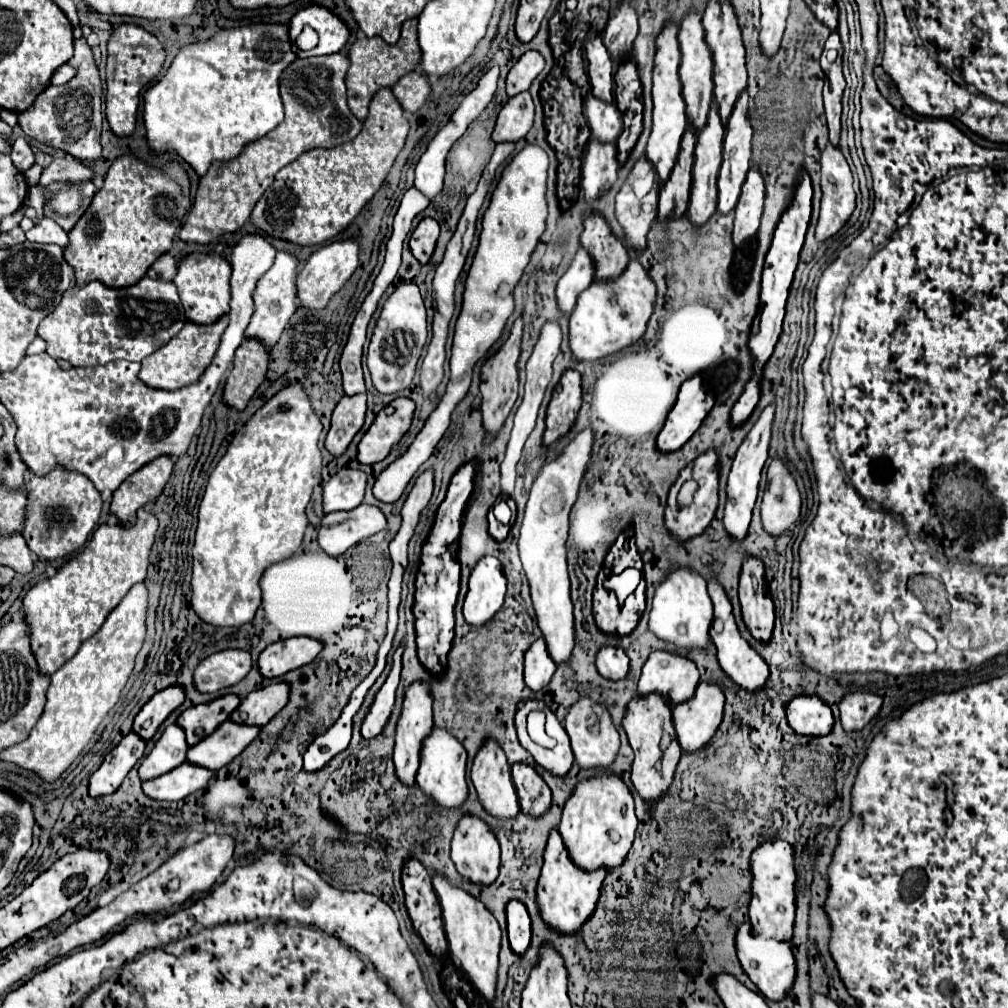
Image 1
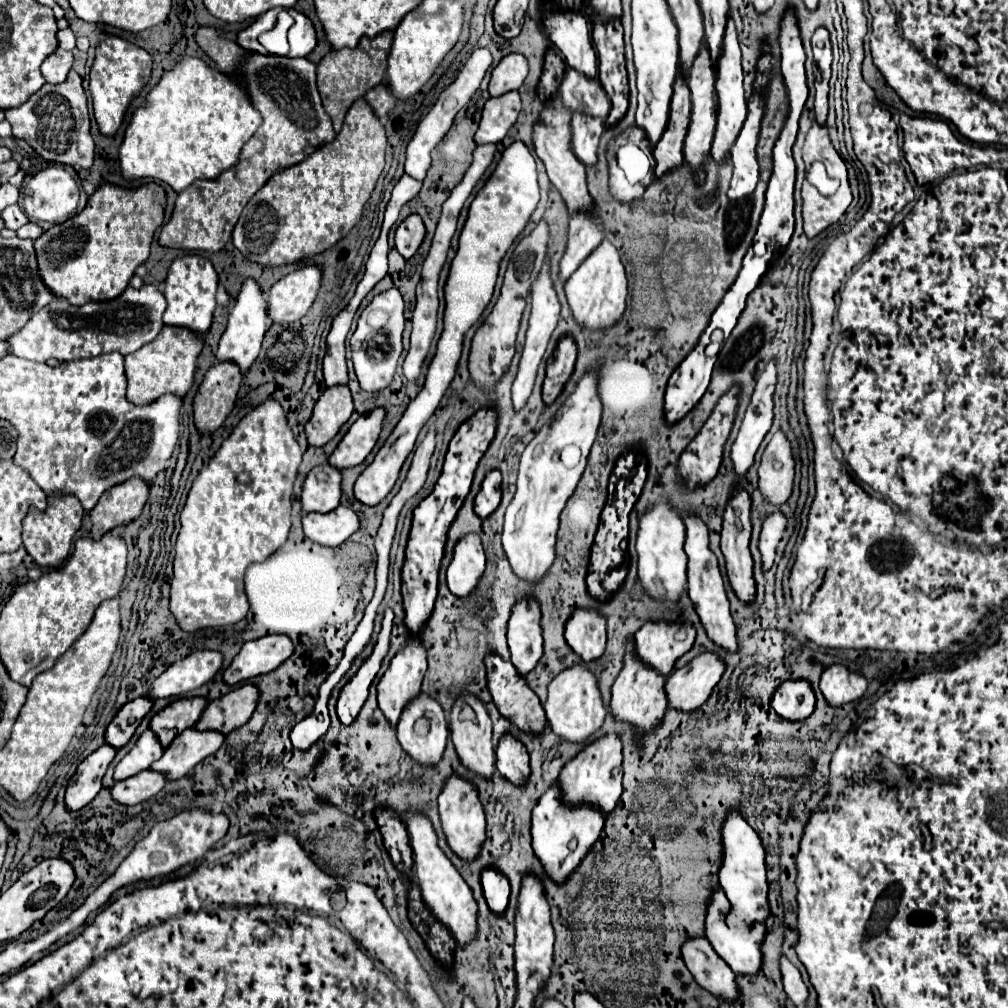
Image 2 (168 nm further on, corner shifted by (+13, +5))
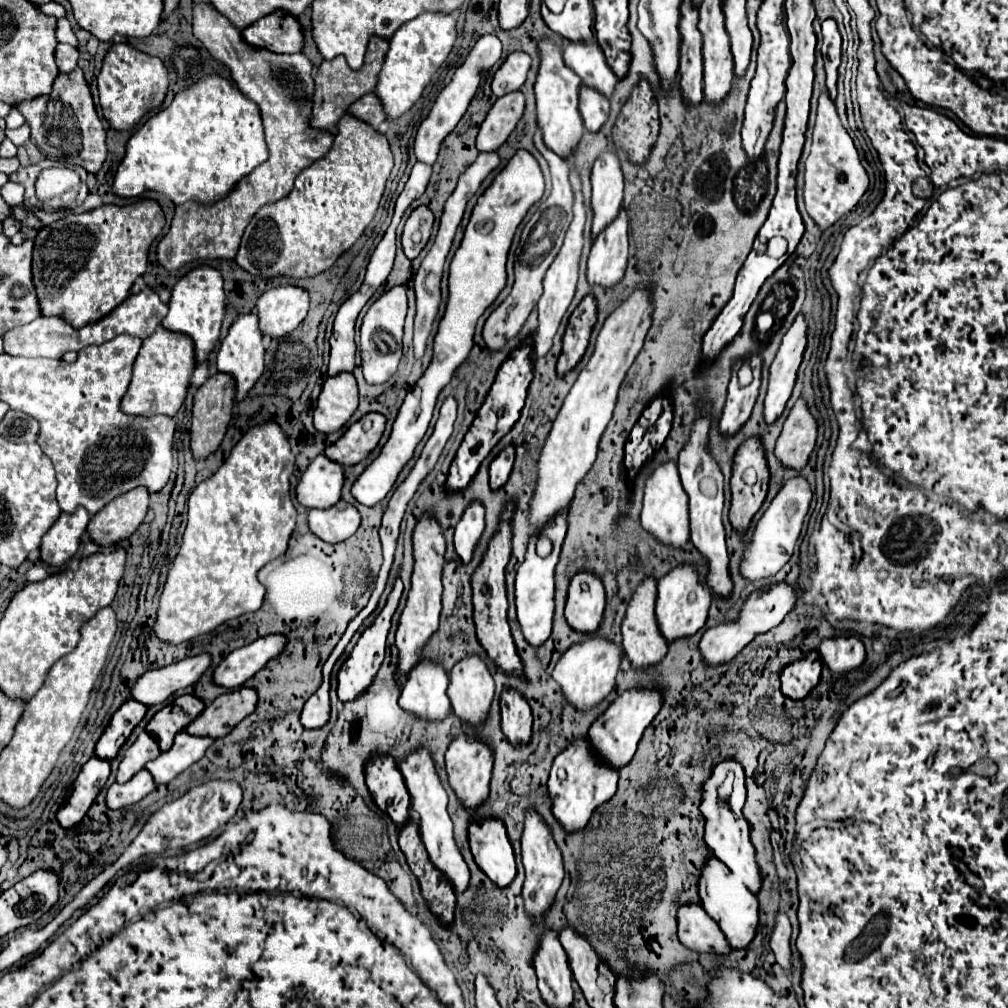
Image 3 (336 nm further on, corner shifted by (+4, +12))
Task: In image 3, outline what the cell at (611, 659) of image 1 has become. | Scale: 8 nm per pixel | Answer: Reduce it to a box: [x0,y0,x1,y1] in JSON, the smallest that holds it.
[565,571,605,633]

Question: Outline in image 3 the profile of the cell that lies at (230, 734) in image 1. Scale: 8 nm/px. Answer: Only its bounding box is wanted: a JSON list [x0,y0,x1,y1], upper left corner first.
[145,731,213,785]

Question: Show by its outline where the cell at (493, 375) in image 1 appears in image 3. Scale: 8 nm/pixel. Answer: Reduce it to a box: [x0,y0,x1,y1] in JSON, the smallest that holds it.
[483,127,573,351]

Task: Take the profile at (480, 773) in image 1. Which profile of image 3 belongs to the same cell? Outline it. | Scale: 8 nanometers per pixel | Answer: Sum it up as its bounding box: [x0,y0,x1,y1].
[447,655,493,725]

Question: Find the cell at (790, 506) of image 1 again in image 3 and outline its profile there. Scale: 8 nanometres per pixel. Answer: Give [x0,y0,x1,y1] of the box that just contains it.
[775,397,817,471]

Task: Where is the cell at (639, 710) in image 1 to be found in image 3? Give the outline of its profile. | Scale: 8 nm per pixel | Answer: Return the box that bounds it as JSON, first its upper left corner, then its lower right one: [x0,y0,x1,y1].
[621,577,667,669]

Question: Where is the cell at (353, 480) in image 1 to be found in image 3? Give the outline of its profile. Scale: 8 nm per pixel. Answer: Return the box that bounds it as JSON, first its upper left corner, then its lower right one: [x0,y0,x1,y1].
[297,455,343,509]

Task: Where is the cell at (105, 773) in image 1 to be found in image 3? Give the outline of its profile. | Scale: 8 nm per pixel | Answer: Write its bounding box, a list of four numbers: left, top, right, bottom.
[57,757,111,829]

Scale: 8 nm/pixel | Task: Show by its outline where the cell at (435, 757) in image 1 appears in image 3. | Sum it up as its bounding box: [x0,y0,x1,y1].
[399,659,451,721]

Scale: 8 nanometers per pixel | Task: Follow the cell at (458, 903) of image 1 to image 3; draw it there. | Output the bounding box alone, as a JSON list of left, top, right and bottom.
[399,749,469,893]

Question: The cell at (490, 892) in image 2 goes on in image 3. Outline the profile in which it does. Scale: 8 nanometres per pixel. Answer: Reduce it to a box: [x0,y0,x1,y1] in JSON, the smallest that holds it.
[467,817,515,887]

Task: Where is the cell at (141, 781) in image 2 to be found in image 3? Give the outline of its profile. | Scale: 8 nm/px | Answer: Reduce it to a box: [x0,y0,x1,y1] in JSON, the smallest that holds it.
[105,769,155,809]

